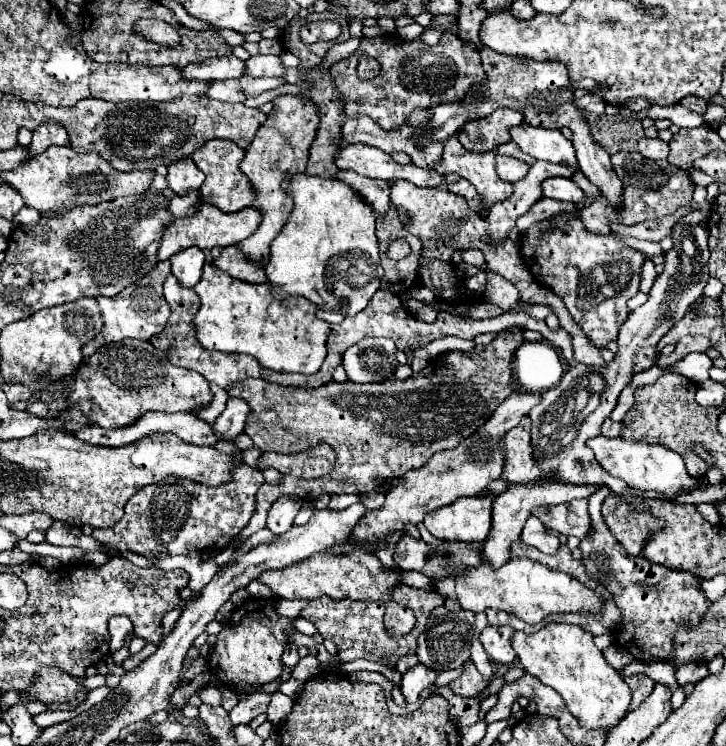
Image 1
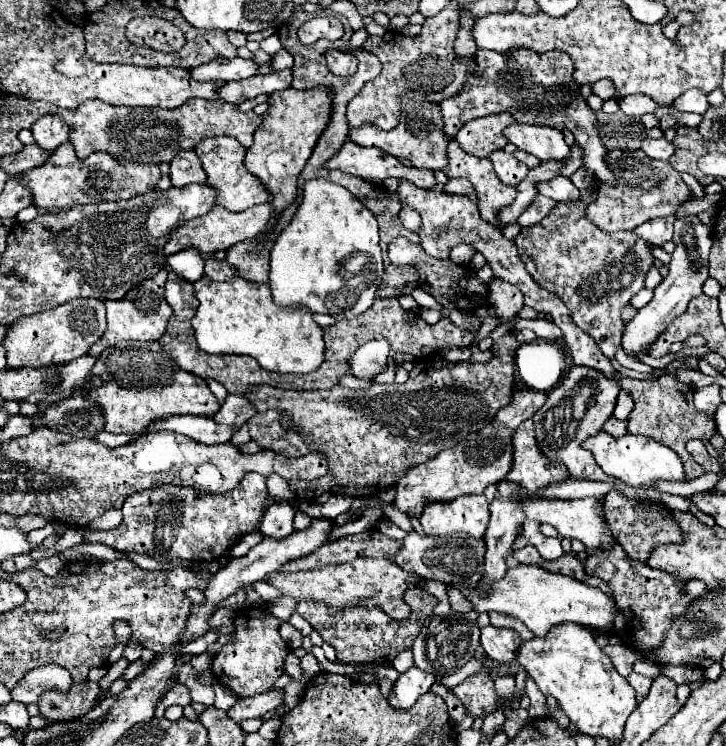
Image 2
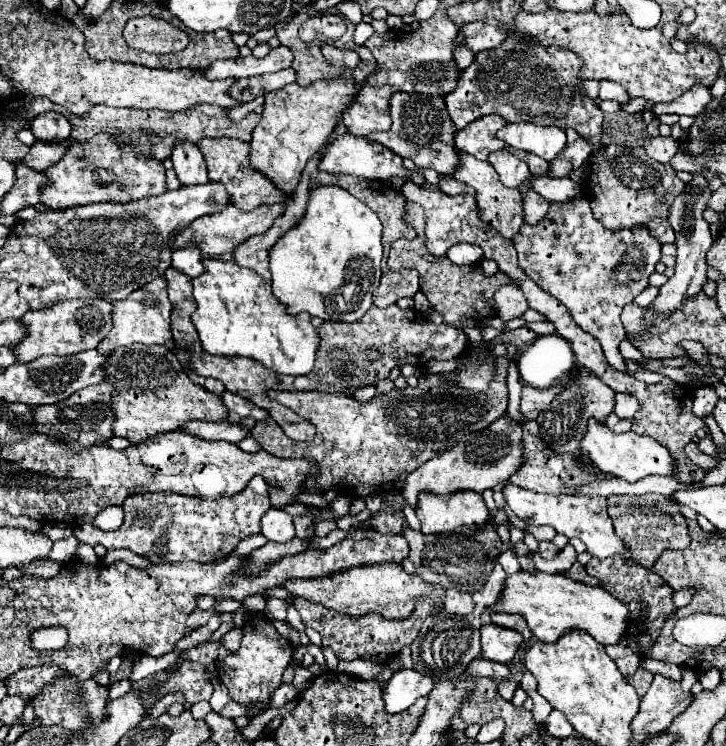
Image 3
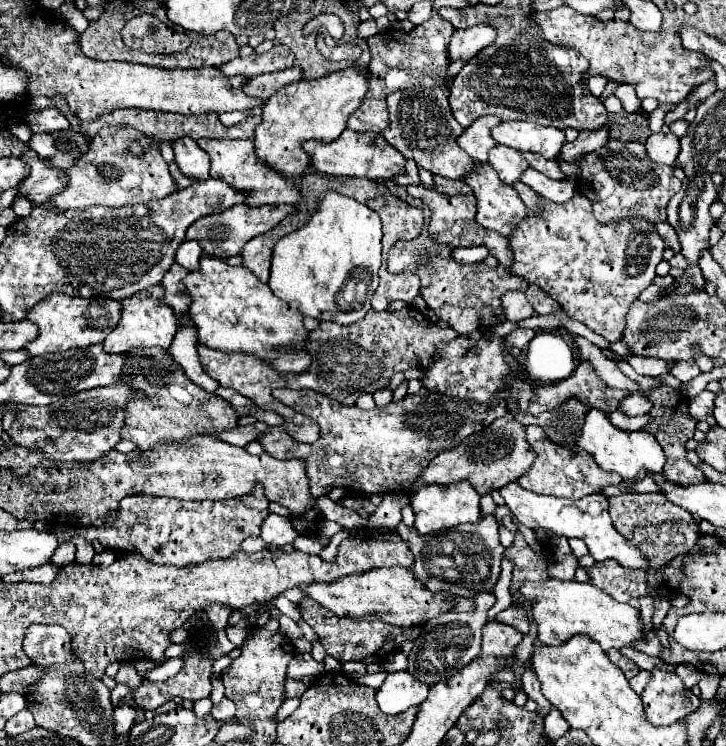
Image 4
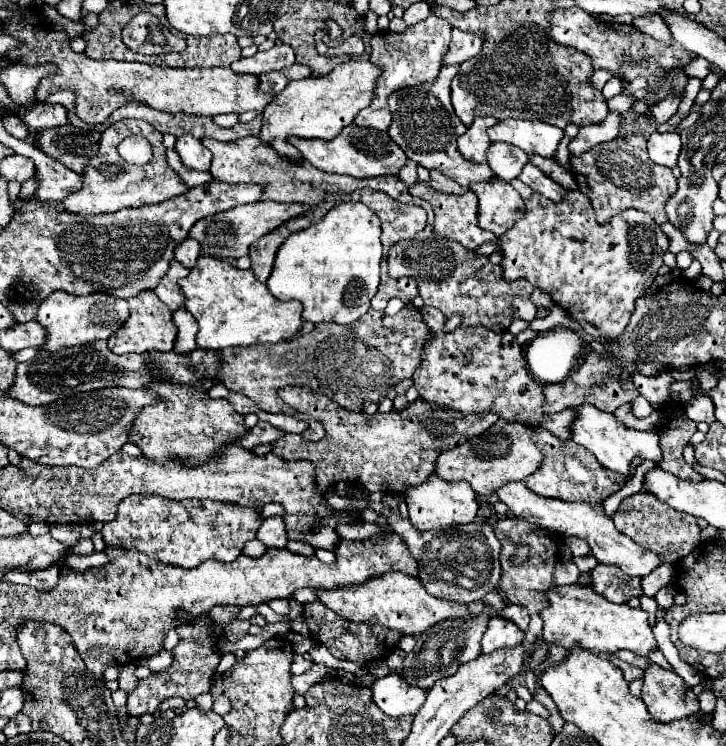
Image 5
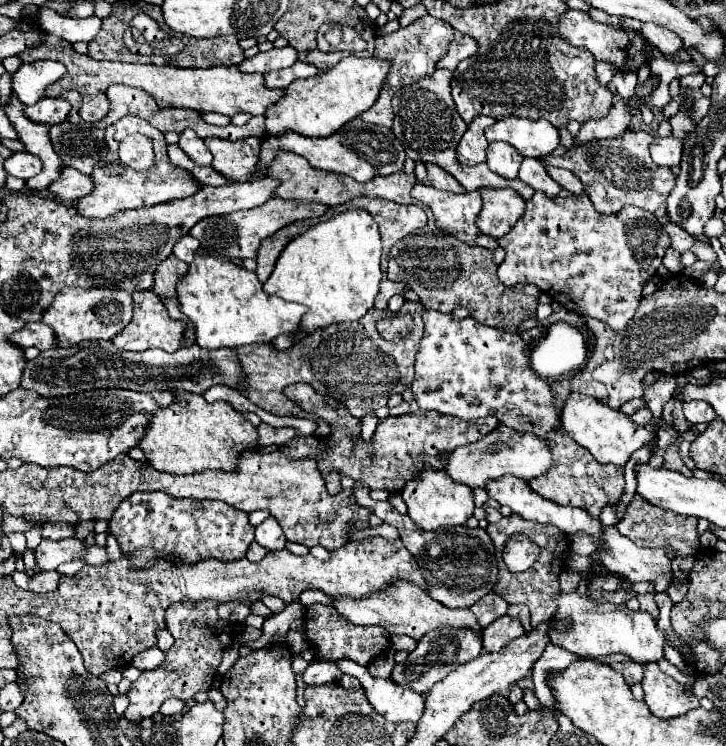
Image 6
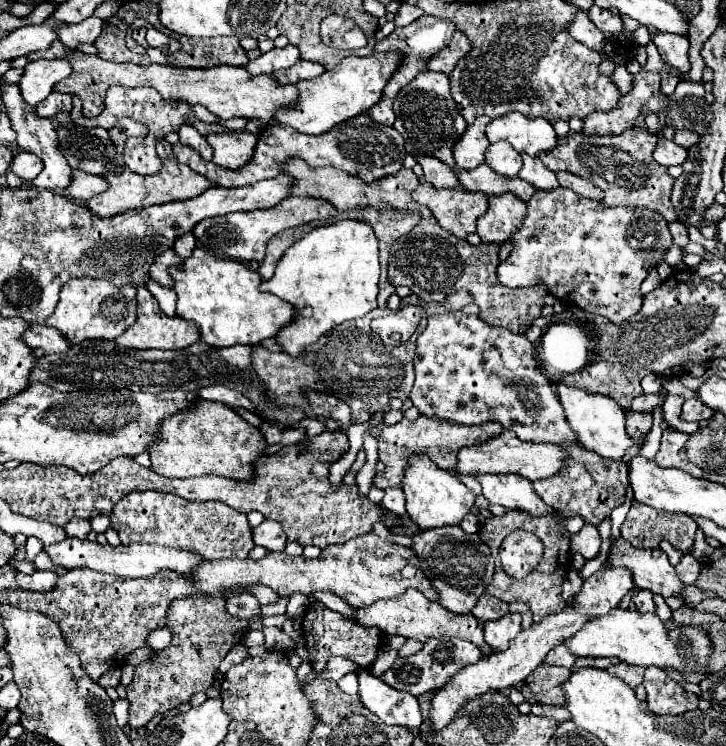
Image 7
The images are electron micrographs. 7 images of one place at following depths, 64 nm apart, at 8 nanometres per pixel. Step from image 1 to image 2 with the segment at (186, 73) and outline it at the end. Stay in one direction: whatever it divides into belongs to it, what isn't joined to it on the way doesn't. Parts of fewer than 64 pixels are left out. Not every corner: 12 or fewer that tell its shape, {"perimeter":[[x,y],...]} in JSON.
{"perimeter":[[214,58],[190,70],[194,80],[242,80],[256,64],[242,58]]}

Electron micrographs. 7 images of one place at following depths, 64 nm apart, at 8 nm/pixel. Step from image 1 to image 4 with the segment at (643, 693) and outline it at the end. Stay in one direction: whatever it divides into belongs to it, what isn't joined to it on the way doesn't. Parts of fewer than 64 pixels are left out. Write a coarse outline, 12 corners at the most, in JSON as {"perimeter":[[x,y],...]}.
{"perimeter":[[640,670],[630,686],[636,694],[642,694],[648,686],[652,672]]}

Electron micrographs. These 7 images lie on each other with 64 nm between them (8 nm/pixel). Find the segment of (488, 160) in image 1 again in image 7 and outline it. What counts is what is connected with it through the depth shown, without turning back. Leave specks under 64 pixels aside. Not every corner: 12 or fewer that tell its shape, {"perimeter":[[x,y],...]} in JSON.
{"perimeter":[[488,196],[478,218],[482,242],[502,244],[520,226],[526,202]]}

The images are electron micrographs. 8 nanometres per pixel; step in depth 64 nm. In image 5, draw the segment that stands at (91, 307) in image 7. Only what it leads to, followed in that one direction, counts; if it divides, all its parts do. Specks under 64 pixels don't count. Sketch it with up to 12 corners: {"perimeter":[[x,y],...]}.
{"perimeter":[[52,292],[36,312],[42,350],[110,338],[128,302]]}

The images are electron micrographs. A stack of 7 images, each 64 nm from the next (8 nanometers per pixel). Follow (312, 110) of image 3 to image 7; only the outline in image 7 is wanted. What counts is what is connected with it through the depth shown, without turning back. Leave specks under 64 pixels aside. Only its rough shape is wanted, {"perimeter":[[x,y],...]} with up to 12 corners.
{"perimeter":[[400,54],[348,56],[300,80],[270,126],[312,136],[366,112]]}

